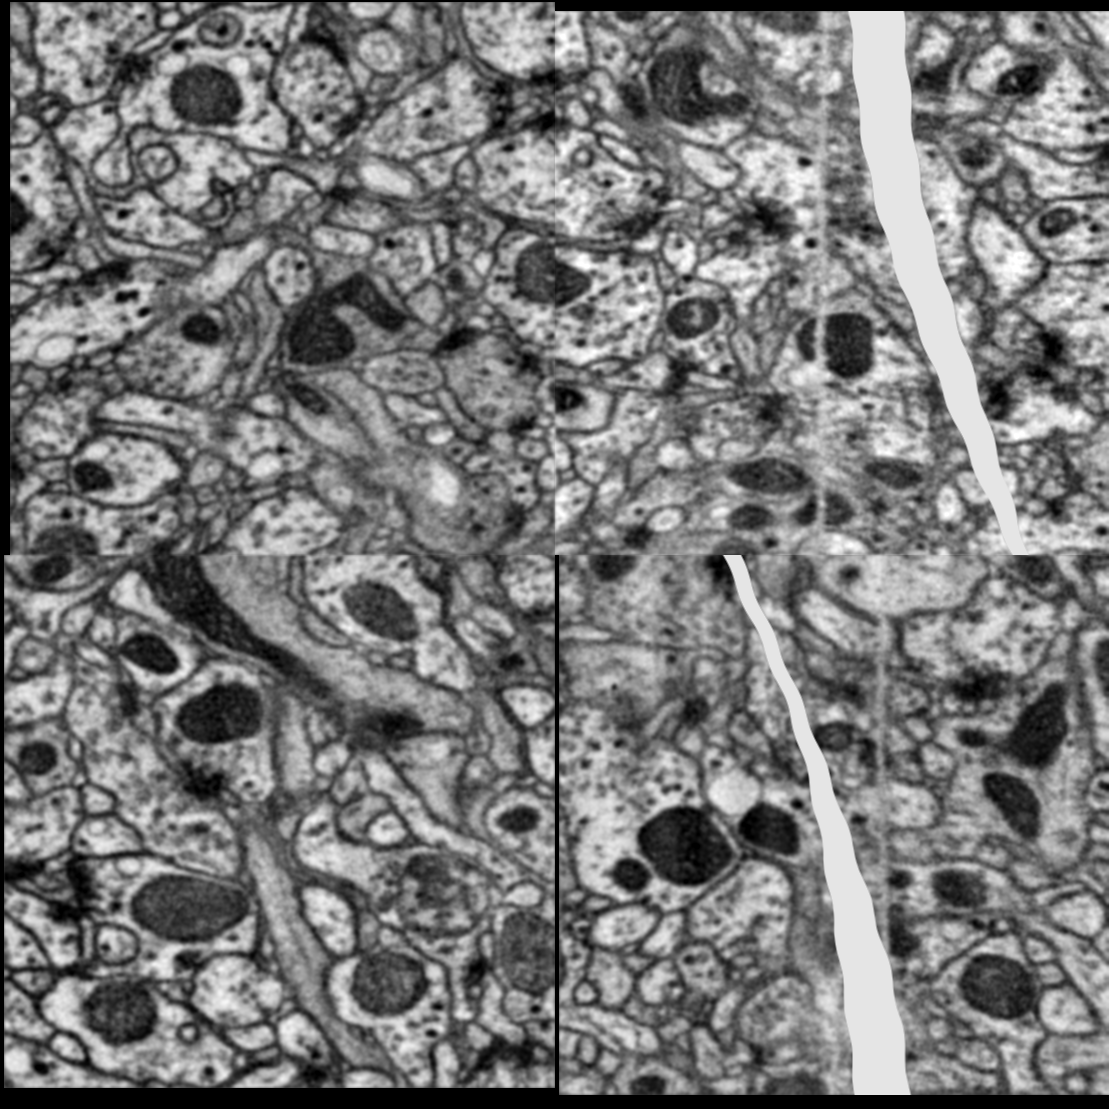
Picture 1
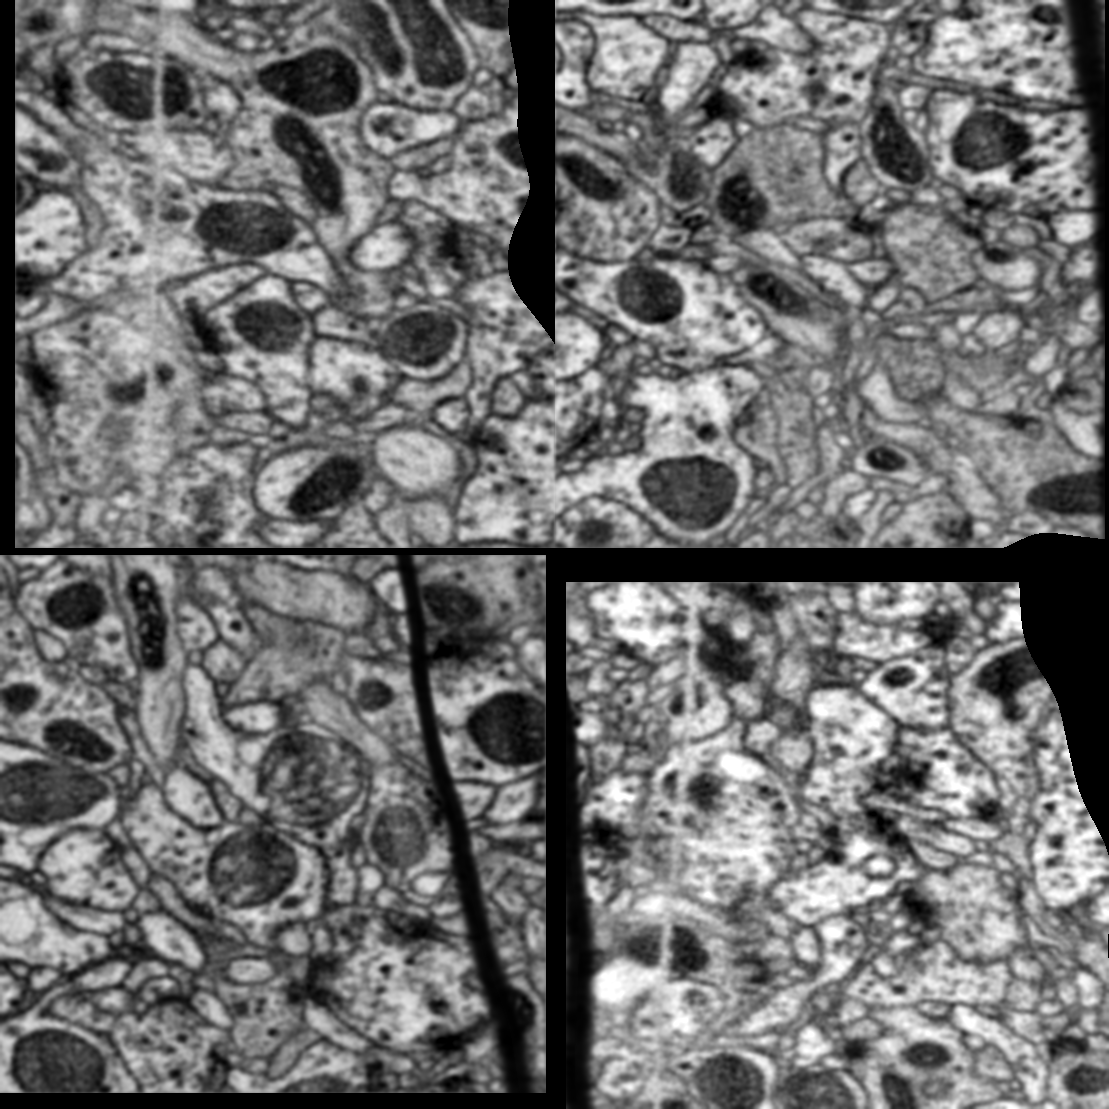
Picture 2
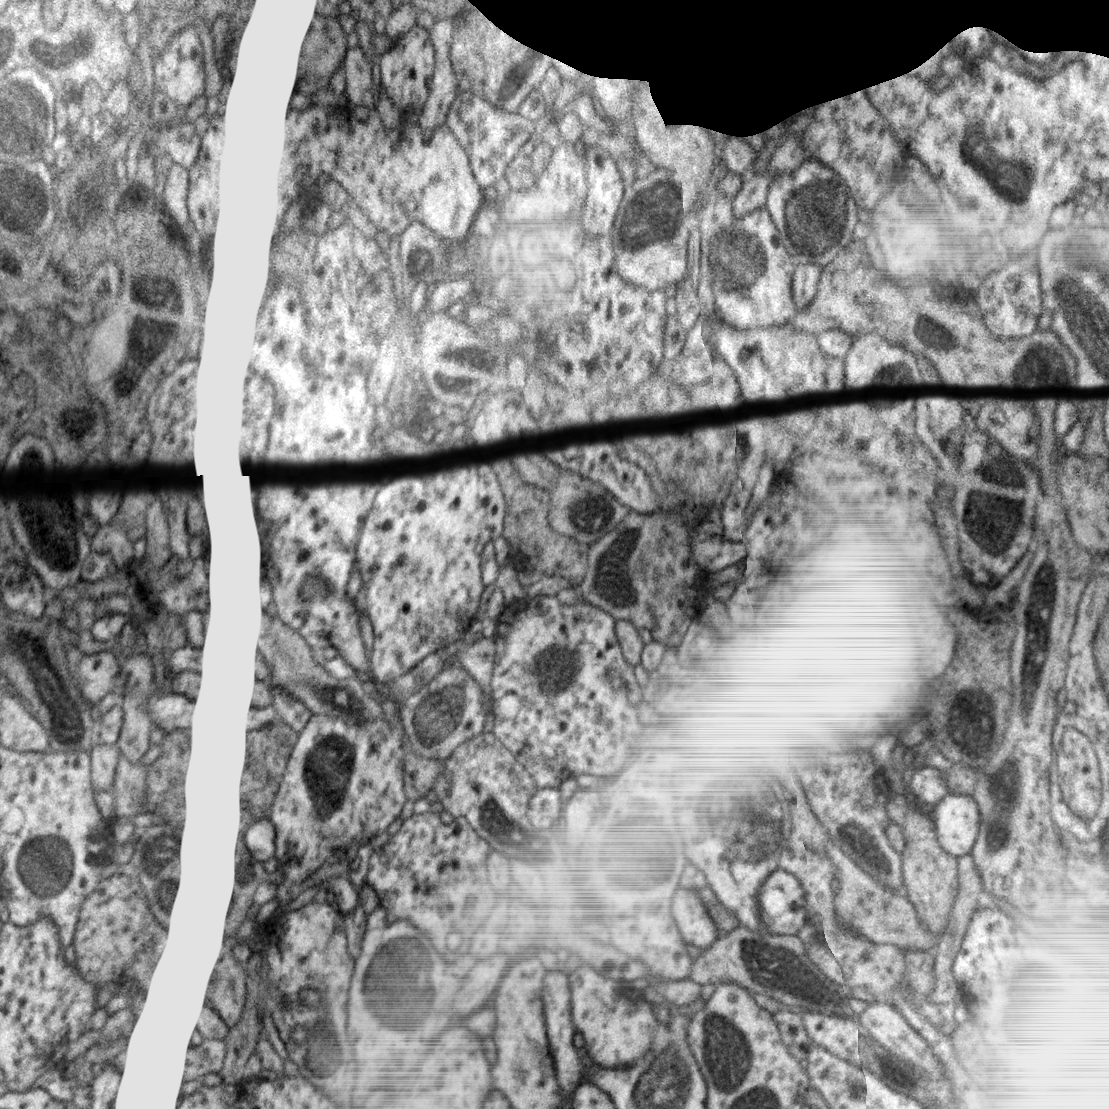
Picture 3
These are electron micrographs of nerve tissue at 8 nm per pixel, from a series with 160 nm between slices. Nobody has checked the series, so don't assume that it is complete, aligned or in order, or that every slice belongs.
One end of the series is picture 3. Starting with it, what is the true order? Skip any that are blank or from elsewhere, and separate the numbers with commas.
3, 2, 1

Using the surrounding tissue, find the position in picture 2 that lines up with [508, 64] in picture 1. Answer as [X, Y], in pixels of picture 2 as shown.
[382, 1031]

